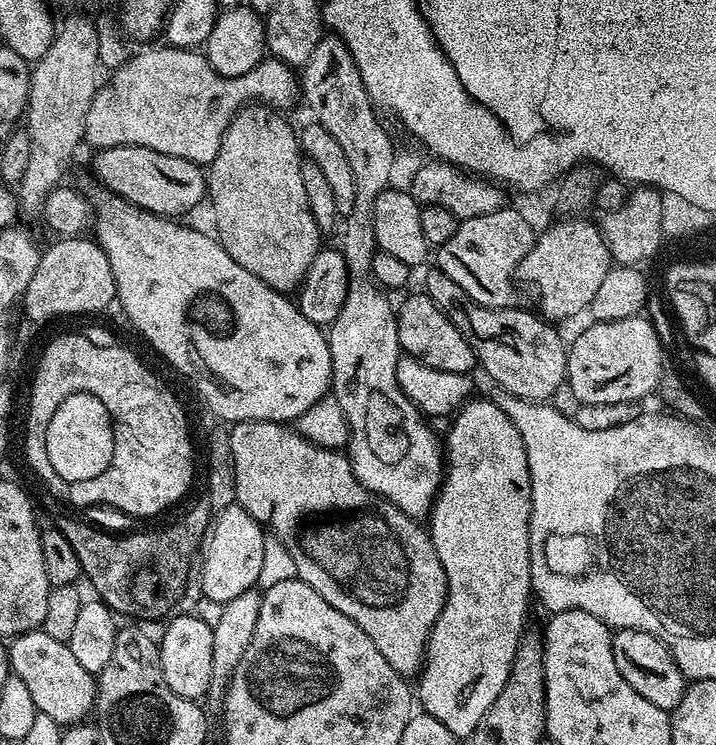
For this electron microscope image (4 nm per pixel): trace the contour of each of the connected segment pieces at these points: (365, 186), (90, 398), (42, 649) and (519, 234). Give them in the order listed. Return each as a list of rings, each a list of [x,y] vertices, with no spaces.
[[[335,34],[325,35],[310,54],[298,76],[298,88],[302,93],[302,104],[312,111],[311,119],[330,130],[346,153],[346,162],[350,162],[350,171],[354,173],[354,206],[343,217],[344,233],[340,236],[338,247],[344,261],[348,263],[348,293],[344,304],[338,310],[338,318],[327,329],[326,335],[332,359],[331,395],[338,400],[342,414],[346,414],[348,423],[348,443],[346,455],[352,461],[352,469],[358,482],[383,500],[388,500],[398,510],[413,518],[424,518],[432,511],[432,501],[440,490],[444,480],[446,452],[442,440],[432,433],[432,428],[425,420],[419,408],[406,398],[406,394],[398,386],[396,371],[401,358],[398,342],[398,326],[396,325],[397,309],[387,300],[375,280],[372,279],[372,259],[378,251],[376,235],[372,229],[372,210],[378,194],[393,183],[392,167],[396,164],[396,148],[388,137],[386,129],[380,125],[381,117],[368,97],[366,86],[362,82],[362,74],[350,54],[350,50]]]
[[[95,391],[70,394],[70,398],[54,410],[54,418],[50,418],[50,426],[46,430],[46,454],[50,458],[50,466],[54,466],[56,473],[70,485],[97,477],[106,470],[106,466],[110,466],[110,458],[114,454],[112,416]]]
[[[43,630],[24,632],[11,637],[7,650],[11,675],[26,682],[26,690],[30,690],[30,698],[34,698],[37,712],[54,718],[54,722],[61,726],[71,726],[81,723],[87,717],[84,715],[93,711],[97,677],[82,670],[78,658],[74,658],[65,641],[50,638],[50,634]]]
[[[505,206],[490,214],[461,220],[450,242],[439,245],[435,267],[466,290],[474,302],[487,308],[511,308],[516,296],[512,289],[516,267],[532,249],[534,233],[515,207]]]

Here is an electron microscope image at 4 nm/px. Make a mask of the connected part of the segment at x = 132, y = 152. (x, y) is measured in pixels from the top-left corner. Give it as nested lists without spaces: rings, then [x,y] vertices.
[[[123,144],[113,148],[102,148],[92,160],[92,172],[100,179],[99,183],[116,196],[145,208],[156,216],[180,218],[183,212],[196,208],[206,200],[206,172],[203,167],[186,158],[174,158],[174,154],[158,154],[158,150],[146,150],[137,144]]]

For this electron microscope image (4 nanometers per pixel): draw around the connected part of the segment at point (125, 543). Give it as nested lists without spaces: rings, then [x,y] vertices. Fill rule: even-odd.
[[[204,502],[167,531],[132,530],[127,534],[113,534],[84,518],[75,520],[72,516],[60,516],[54,520],[55,528],[64,535],[66,542],[70,542],[74,554],[78,554],[83,579],[92,583],[96,591],[93,593],[117,617],[133,616],[136,622],[167,617],[173,611],[171,608],[183,598],[188,588],[188,575],[191,572],[193,575],[194,561],[208,534],[209,523]]]

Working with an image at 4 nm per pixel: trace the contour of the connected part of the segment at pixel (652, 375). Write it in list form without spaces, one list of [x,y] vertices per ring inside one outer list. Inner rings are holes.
[[[641,314],[617,320],[601,320],[589,325],[585,332],[577,334],[573,344],[571,341],[567,345],[567,391],[572,392],[580,404],[643,401],[644,396],[652,396],[666,371],[666,348],[648,316]]]

